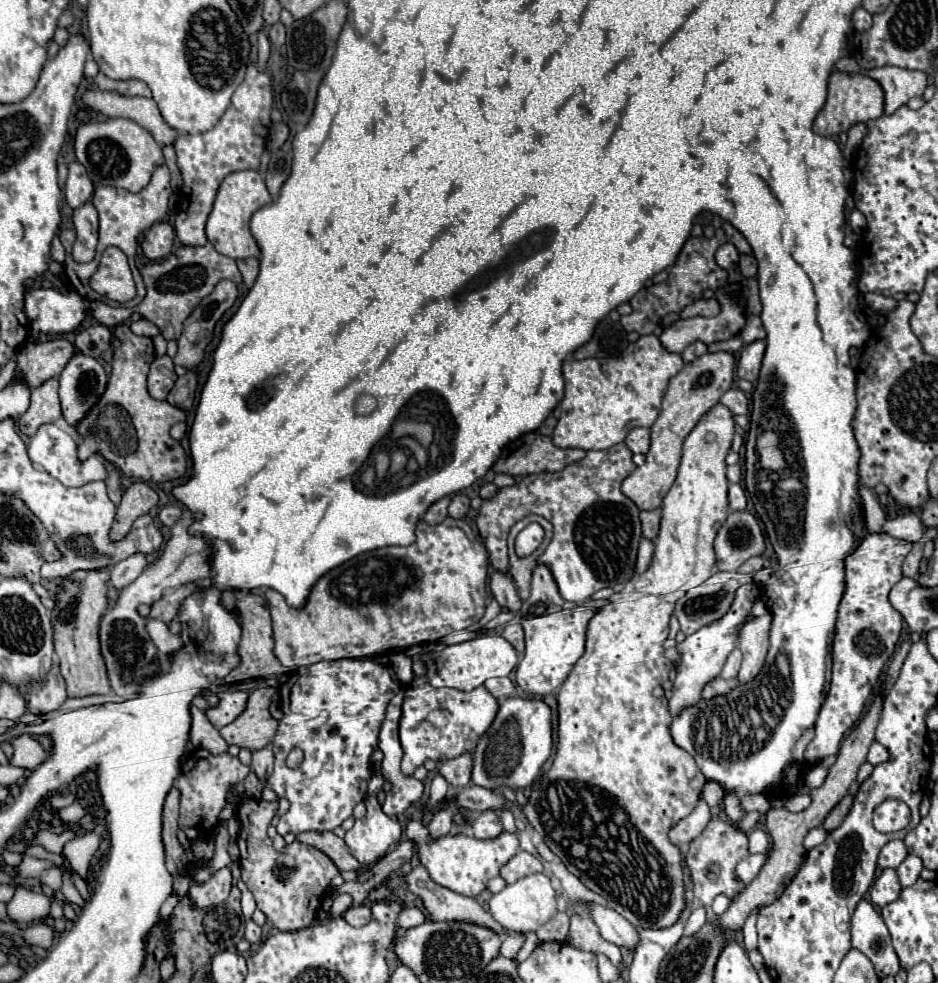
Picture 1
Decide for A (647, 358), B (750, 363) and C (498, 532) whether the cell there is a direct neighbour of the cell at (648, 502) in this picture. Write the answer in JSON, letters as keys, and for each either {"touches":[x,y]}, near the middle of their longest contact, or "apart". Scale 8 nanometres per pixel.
{"A":{"touches":[665,392]},"B":{"touches":[735,366]},"C":{"touches":[625,494]}}

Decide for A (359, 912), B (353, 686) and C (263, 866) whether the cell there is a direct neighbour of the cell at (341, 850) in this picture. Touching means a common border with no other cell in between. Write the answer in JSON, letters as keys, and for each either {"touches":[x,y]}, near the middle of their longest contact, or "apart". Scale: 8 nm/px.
{"A":"apart","B":{"touches":[314,831]},"C":{"touches":[321,851]}}

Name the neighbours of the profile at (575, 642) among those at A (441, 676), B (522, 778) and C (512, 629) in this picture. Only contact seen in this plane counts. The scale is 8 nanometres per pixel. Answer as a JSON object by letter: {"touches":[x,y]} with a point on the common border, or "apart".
{"A":{"touches":[514,669]},"B":{"touches":[533,696]},"C":{"touches":[523,639]}}

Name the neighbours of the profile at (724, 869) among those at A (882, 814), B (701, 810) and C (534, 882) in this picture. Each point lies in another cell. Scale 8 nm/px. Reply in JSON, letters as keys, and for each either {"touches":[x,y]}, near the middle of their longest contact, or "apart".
{"A":"apart","B":{"touches":[700,833]},"C":"apart"}

